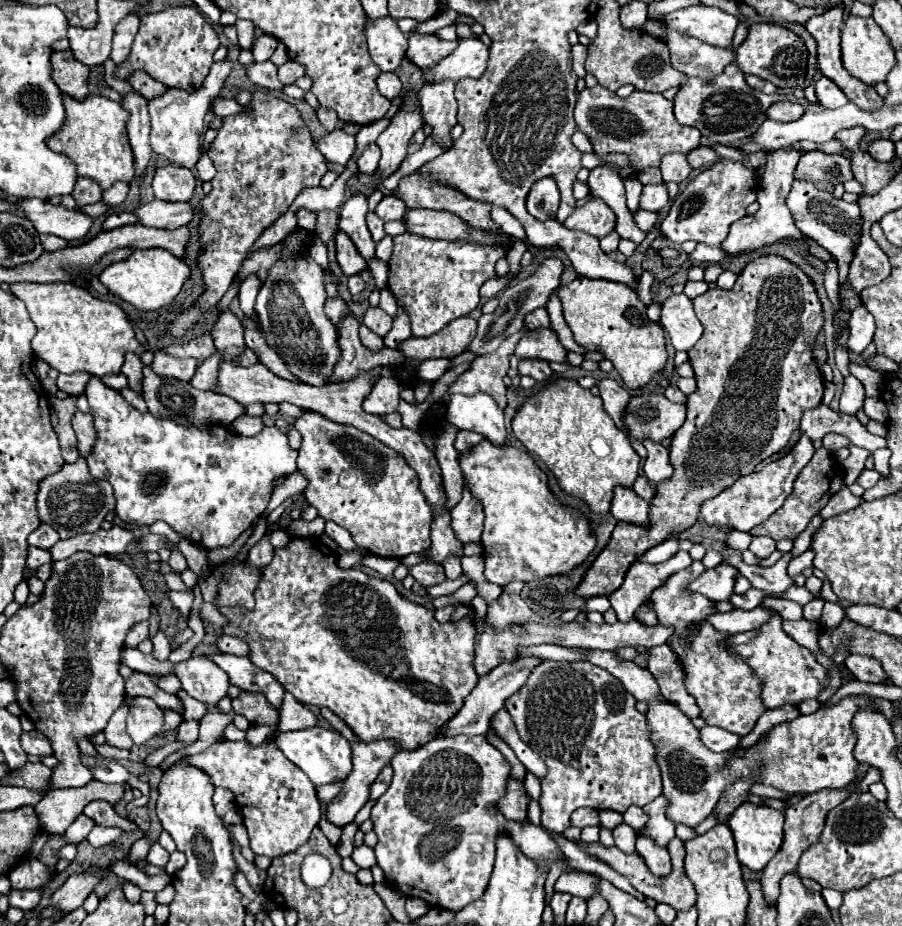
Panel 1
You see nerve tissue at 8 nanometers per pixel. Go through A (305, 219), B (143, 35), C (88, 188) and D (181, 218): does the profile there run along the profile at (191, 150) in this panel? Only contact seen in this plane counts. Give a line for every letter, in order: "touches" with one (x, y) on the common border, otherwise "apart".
A: apart
B: touches (196, 88)
C: apart
D: apart

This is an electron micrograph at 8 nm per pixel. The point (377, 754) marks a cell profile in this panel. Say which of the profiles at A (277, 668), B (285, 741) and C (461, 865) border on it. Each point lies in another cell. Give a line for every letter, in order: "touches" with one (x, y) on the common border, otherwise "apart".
A: touches (384, 738)
B: touches (352, 761)
C: touches (395, 755)

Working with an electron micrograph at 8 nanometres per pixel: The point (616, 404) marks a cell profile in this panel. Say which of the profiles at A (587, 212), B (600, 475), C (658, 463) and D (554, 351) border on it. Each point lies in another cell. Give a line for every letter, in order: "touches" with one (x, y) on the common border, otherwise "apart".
A: apart
B: touches (609, 414)
C: apart
D: apart

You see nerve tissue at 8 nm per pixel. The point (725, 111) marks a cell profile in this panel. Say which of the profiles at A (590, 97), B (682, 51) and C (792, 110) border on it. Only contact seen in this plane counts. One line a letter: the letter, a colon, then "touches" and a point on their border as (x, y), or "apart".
A: touches (684, 124)
B: touches (710, 80)
C: touches (774, 102)

